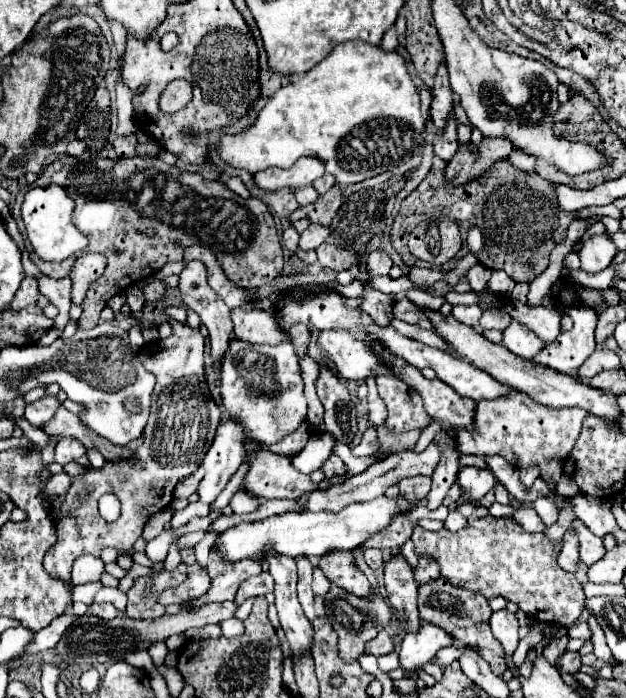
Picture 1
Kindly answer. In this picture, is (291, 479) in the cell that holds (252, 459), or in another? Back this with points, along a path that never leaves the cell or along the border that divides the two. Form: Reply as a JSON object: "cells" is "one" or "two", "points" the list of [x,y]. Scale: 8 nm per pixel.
{"cells":"one","points":[[272,473]]}

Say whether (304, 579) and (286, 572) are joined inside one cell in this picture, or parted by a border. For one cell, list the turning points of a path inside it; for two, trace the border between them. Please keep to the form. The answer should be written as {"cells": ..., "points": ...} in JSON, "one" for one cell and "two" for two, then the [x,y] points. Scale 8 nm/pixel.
{"cells":"two","points":[[295,559],[297,564],[297,595],[302,605],[303,613],[312,623]]}

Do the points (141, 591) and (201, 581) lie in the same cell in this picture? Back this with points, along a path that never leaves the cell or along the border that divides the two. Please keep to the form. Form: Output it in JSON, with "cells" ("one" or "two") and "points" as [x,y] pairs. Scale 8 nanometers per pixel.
{"cells":"two","points":[[165,607],[164,605],[161,605],[158,602],[160,594],[166,588],[179,586],[187,578],[187,566],[183,565],[182,563]]}

